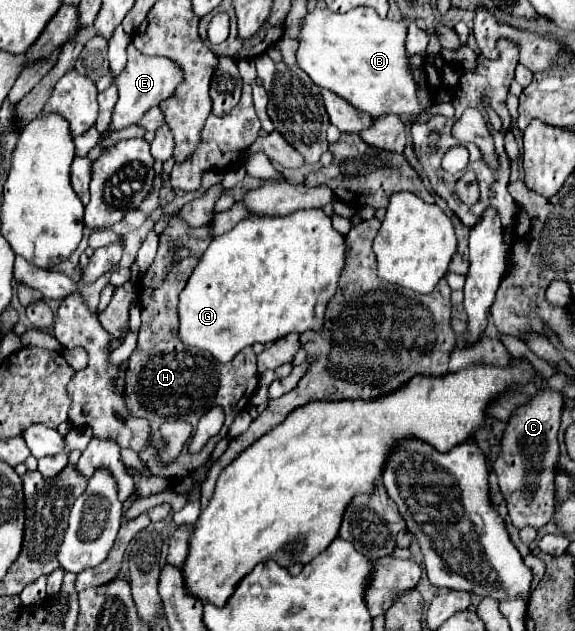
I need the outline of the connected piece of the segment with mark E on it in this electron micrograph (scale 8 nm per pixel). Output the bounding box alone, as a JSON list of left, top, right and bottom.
[110,44,182,130]

